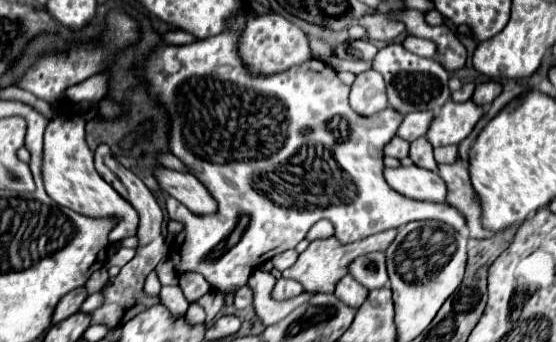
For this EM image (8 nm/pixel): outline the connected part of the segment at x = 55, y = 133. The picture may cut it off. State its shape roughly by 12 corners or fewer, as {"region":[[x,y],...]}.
{"region":[[58,115],[44,133],[46,193],[86,217],[118,219],[138,217],[94,169],[86,121]]}

